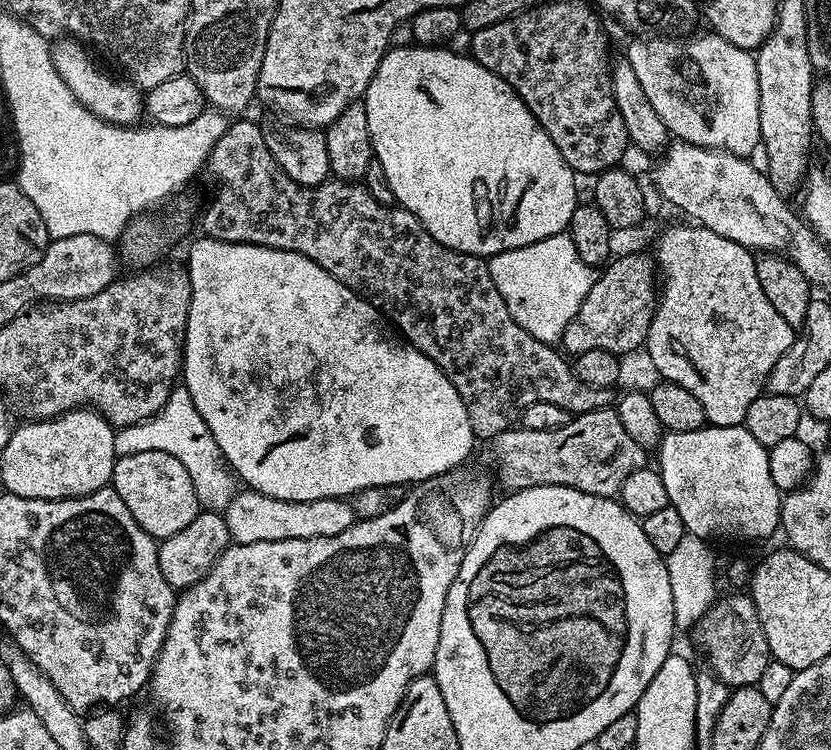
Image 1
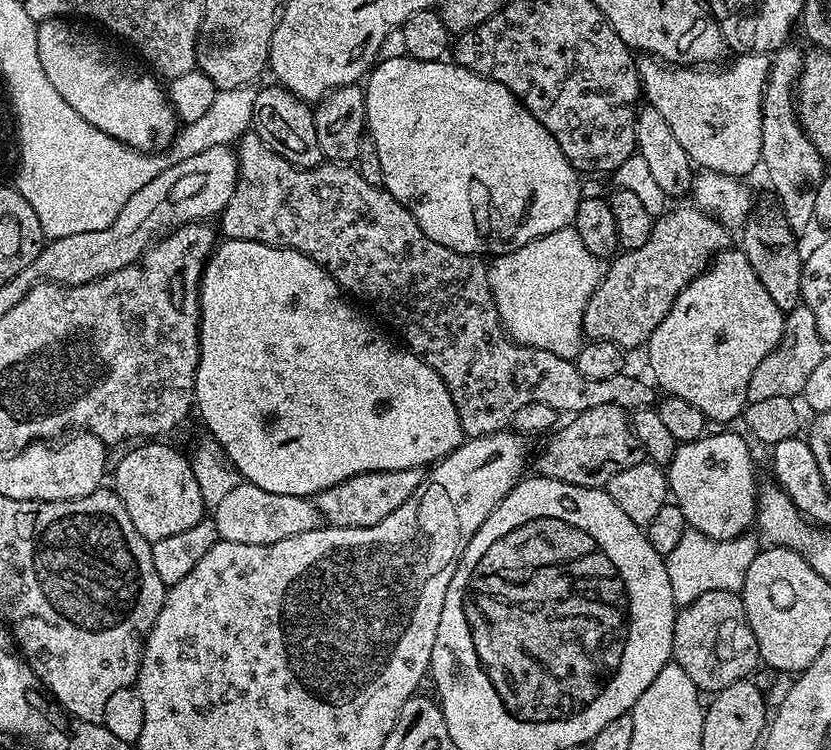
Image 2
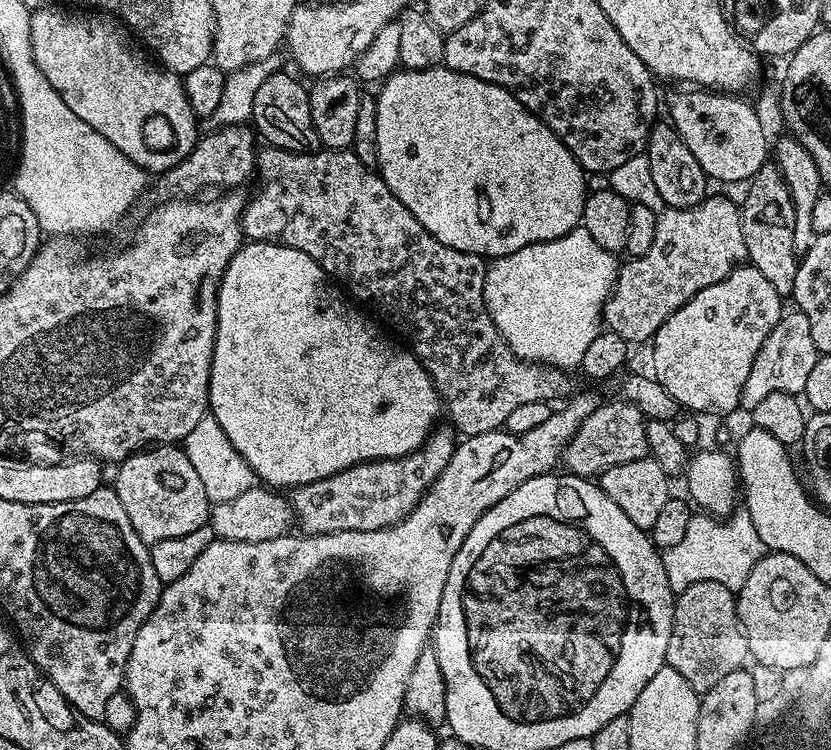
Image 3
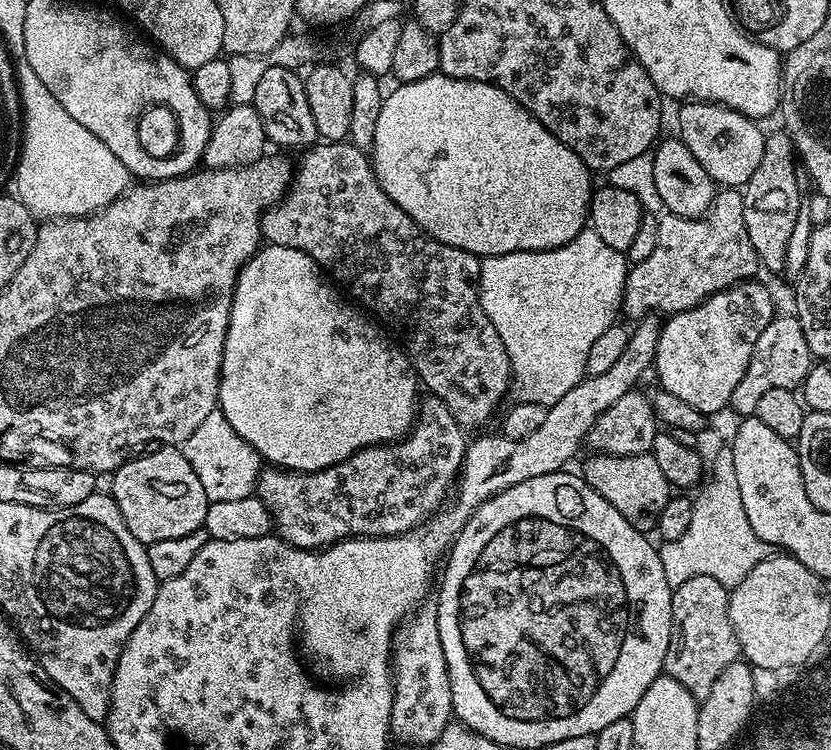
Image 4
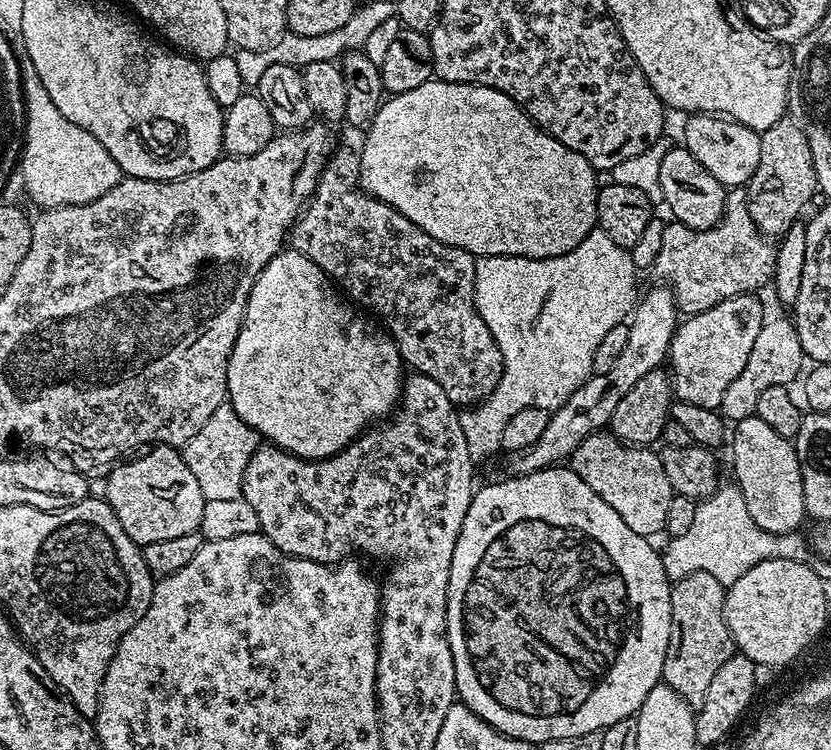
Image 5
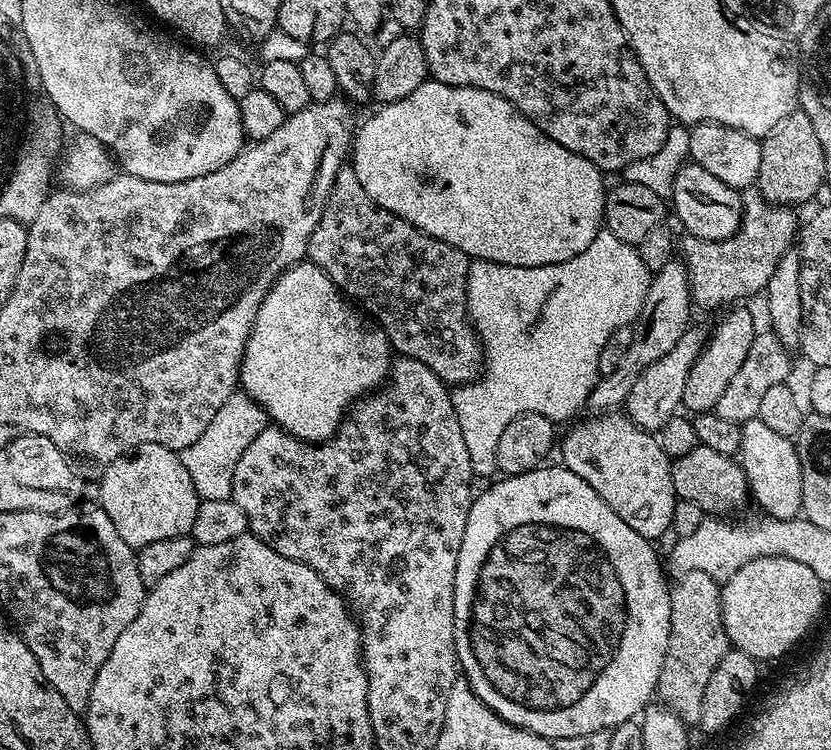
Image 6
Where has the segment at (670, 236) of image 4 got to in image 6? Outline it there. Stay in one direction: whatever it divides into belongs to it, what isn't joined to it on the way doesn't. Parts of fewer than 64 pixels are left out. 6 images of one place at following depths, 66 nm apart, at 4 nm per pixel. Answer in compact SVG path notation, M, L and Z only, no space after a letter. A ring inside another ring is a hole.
M748 190L742 196L744 221L740 231L731 240L699 240L697 236L685 235L682 263L688 270L692 287L692 303L697 309L720 308L744 302L747 296L759 297L778 266L778 258L797 243L798 220L791 207L768 203L758 190Z

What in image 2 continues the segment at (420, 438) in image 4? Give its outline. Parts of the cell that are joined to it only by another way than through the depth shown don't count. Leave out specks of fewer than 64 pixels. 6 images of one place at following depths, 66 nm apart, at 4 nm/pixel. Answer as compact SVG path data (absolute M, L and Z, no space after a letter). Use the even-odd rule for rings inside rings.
M419 467L398 470L397 472L367 472L358 474L346 482L338 482L338 486L330 486L316 493L314 503L321 517L329 525L337 528L365 528L374 526L386 518L386 514L394 514L402 502L406 502L416 487L422 482Z

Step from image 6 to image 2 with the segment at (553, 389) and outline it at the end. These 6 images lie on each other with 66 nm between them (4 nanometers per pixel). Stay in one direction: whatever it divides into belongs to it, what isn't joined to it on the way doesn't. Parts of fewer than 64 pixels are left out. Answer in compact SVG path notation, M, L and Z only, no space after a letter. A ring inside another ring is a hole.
M575 226L546 234L541 240L526 242L526 246L518 250L495 257L488 264L488 281L505 332L525 348L546 350L550 354L558 354L562 358L575 361L576 355L580 353L580 345L586 340L583 314L604 276L604 270L601 257L586 250L582 238L578 238Z

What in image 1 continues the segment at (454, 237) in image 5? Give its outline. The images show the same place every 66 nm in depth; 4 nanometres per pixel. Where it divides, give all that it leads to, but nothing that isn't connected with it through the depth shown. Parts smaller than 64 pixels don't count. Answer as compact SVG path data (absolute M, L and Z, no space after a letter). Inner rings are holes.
M444 46L439 48L389 47L370 86L364 91L362 99L366 106L366 122L370 126L372 154L374 159L382 162L382 170L386 170L386 182L392 191L393 201L410 214L414 214L418 222L422 222L429 241L437 240L442 242L444 249L449 248L455 252L465 252L481 258L491 258L506 250L514 250L518 246L530 246L530 242L538 242L542 238L550 238L554 234L564 232L578 203L577 173L573 172L566 158L562 158L558 146L554 146L554 138L546 134L538 118L534 118L534 114L526 106L526 102L522 102L520 95L505 80L498 78L498 74L486 70L486 66L473 60L471 55L459 56L456 52L447 52L448 50Z

